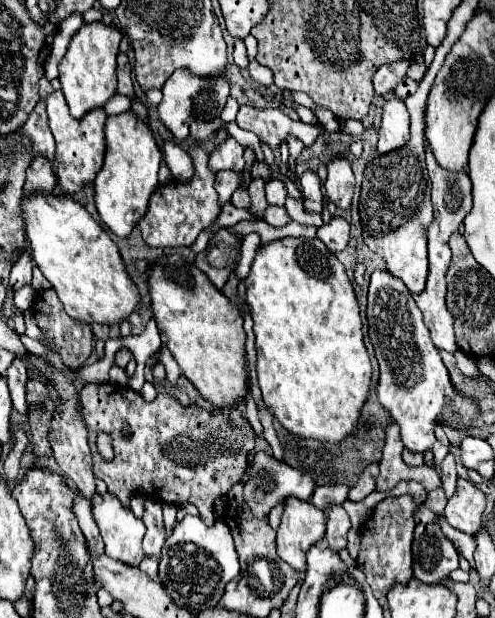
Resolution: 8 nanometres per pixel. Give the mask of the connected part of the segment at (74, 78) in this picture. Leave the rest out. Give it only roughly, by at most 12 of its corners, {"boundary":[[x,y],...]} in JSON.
{"boundary":[[102,21],[72,35],[58,71],[72,117],[116,93],[122,31]]}

